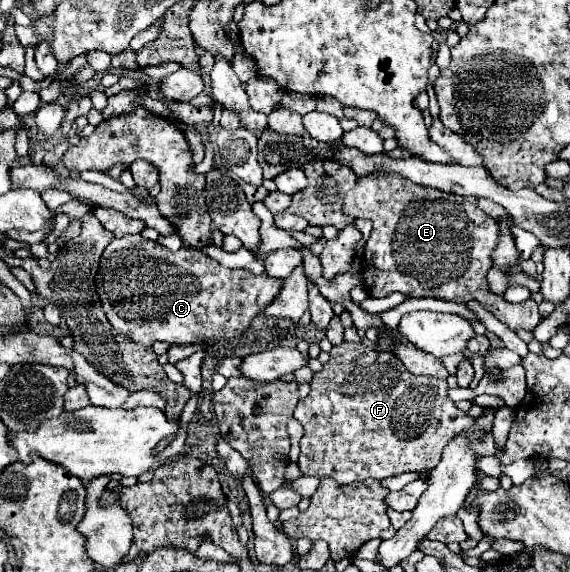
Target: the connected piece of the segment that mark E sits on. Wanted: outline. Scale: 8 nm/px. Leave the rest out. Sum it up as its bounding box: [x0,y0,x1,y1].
[343,174,543,330]

